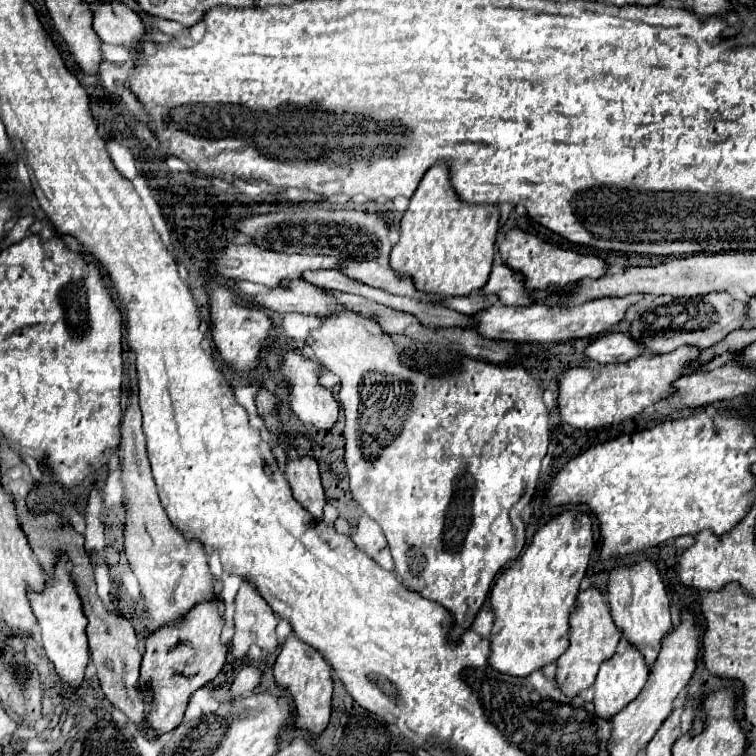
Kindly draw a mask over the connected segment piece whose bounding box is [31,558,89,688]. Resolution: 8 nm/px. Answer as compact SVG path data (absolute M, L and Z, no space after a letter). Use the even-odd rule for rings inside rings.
M59 558L59 566L55 568L55 578L47 578L43 594L31 594L31 608L41 628L45 654L55 666L57 676L61 678L63 684L79 688L81 682L85 680L85 668L89 664L89 646L85 636L87 618L83 618L83 608L79 596L75 594L75 586L71 586L71 578L67 578L67 562L63 562L63 558Z

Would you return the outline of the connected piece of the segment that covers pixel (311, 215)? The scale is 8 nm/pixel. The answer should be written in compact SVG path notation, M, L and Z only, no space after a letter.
M283 208L267 214L249 216L235 224L235 230L257 242L257 246L275 252L303 252L303 254L327 254L343 260L339 270L361 284L387 290L399 296L411 296L423 300L425 294L413 288L411 280L399 278L391 272L387 258L391 252L391 242L387 238L387 222L379 214L369 214L361 210L329 210L329 208Z

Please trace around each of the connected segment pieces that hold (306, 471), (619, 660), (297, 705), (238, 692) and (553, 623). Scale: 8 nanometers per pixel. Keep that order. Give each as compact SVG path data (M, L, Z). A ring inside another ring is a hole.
M287 456L285 466L287 480L291 484L295 500L313 516L323 516L325 506L325 494L319 478L317 460L311 456Z
M627 646L627 650L623 654L615 654L611 660L603 662L603 666L599 668L597 680L593 684L595 694L593 694L593 706L595 706L595 714L603 720L611 720L619 710L623 710L645 686L649 676L647 664L643 662L643 656L633 648Z
M291 634L277 656L273 674L275 674L275 682L283 690L287 690L293 698L293 716L295 716L293 728L307 730L311 736L319 736L325 730L331 714L333 682L329 676L329 664L323 660L323 656L317 650L309 648L305 642L301 642Z
M243 666L241 670L237 670L235 674L235 680L231 684L231 694L233 698L243 698L243 696L249 696L257 686L259 686L259 680L261 680L261 672L257 666Z
M567 510L539 528L525 554L497 578L489 596L495 624L489 634L491 652L487 658L487 664L495 672L525 678L531 672L557 662L569 648L569 614L591 552L593 530L589 514Z

